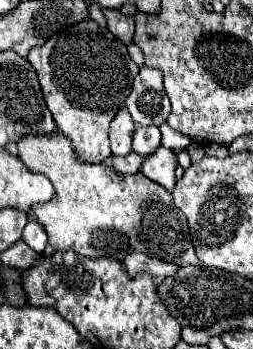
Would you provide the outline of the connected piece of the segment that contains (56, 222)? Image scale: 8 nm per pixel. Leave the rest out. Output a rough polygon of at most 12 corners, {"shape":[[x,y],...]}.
{"shape":[[63,133],[19,159],[55,199],[31,209],[49,245],[201,265],[185,215],[143,173],[79,163]]}

